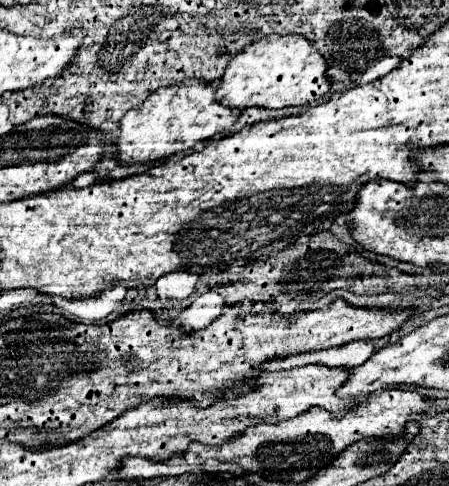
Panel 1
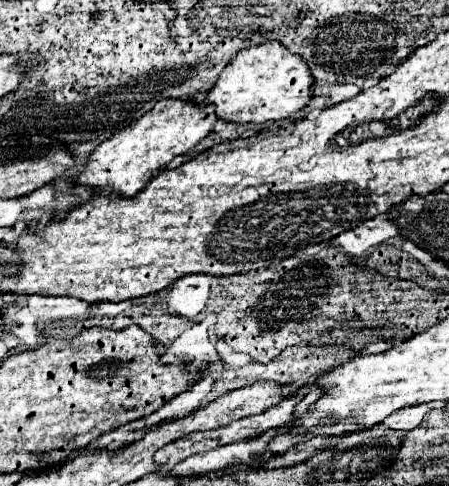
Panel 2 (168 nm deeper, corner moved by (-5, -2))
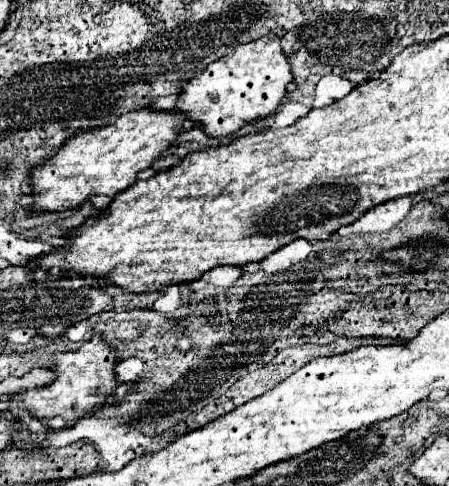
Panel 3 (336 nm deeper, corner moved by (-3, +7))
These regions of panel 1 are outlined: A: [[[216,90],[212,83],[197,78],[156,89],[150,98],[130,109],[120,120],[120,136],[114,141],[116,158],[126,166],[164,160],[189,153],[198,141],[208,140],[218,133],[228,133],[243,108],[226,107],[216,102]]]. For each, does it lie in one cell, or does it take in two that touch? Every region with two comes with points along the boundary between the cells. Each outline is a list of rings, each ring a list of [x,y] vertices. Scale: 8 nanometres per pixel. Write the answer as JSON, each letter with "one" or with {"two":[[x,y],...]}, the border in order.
{"A":"one"}

